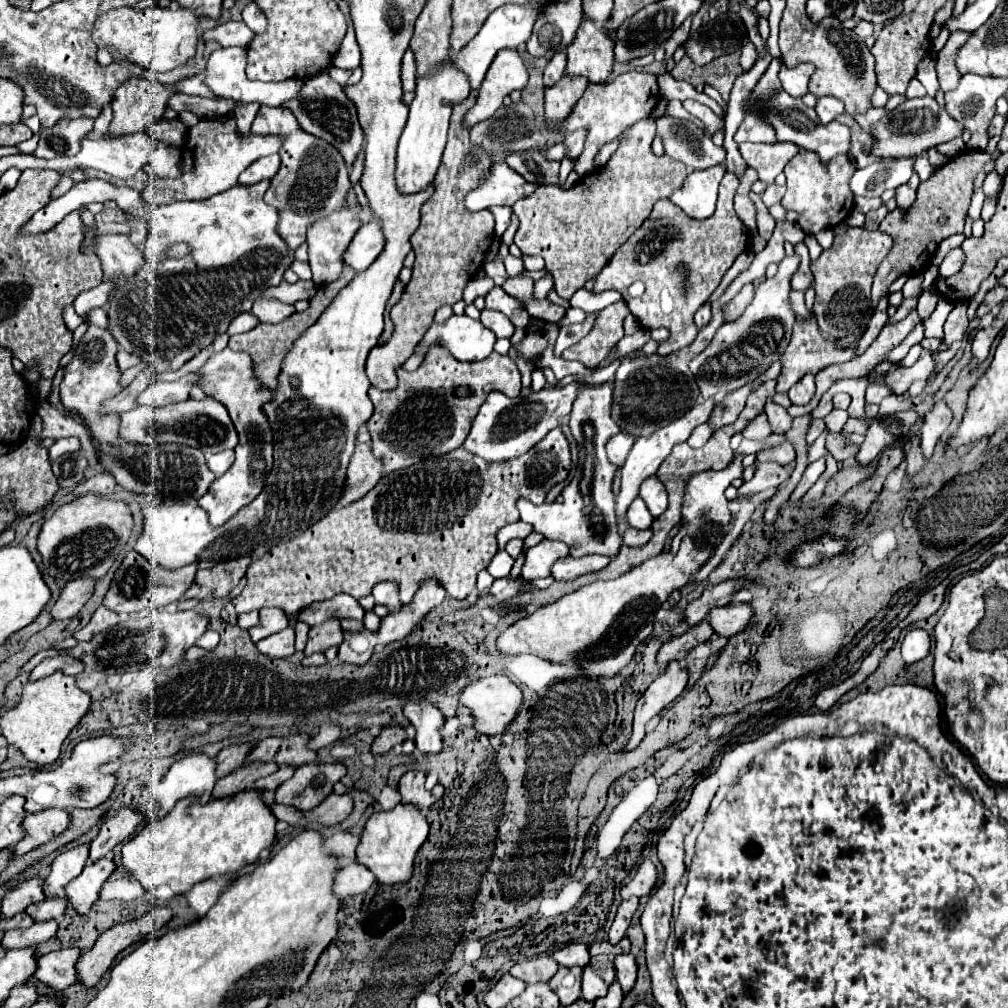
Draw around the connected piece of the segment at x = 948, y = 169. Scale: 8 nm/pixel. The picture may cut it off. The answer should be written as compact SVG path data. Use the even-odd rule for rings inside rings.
M974 149L962 151L958 157L950 159L944 167L936 169L928 181L920 183L918 199L906 213L902 213L900 209L894 209L884 217L884 221L880 223L880 231L894 239L894 249L880 263L878 273L874 277L874 285L872 285L874 303L878 303L878 299L888 293L888 287L900 275L922 273L926 269L926 265L930 263L930 259L934 257L934 251L942 239L964 231L964 215L970 207L974 177L988 161L990 161L990 155L986 151L974 151ZM940 215L948 215L946 225L938 225Z

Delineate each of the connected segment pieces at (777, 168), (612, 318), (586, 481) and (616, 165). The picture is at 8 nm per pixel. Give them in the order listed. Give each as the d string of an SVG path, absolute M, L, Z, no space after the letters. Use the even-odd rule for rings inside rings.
M742 143L740 153L748 167L754 167L760 175L760 181L768 185L774 183L776 175L786 167L786 163L800 151L794 143Z
M623 300L602 309L598 313L600 321L596 319L592 331L564 351L564 359L580 361L586 367L598 367L604 355L608 355L608 351L624 336L623 320L629 314L630 310Z
M582 383L570 413L570 429L578 443L578 467L574 479L564 487L562 505L534 505L528 499L518 501L520 519L534 525L534 531L546 535L546 539L558 539L568 545L572 557L582 555L606 555L616 557L622 545L618 533L618 521L614 513L614 495L612 481L618 467L606 459L606 441L618 433L618 425L610 417L612 403L612 385L588 385Z
M654 117L638 121L638 125L630 127L624 133L624 139L614 157L604 167L582 177L572 189L562 191L554 185L542 185L530 197L526 197L526 201L518 201L518 205L512 207L520 221L514 243L524 255L540 255L546 261L546 269L554 277L554 289L562 299L570 299L578 289L584 287L588 279L596 279L602 267L606 267L606 263L612 259L614 251L626 243L626 239L638 229L638 225L646 221L646 217L650 217L654 203L662 197L670 197L676 189L682 187L688 175L688 167L666 155L656 157L650 149L654 135Z

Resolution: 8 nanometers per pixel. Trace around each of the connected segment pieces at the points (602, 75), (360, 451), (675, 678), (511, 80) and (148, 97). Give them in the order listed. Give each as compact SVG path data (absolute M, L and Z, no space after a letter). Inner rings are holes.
M592 19L582 21L574 41L566 47L568 77L586 77L590 83L604 83L614 65L614 43Z
M358 443L354 455L350 457L340 503L348 505L352 501L358 501L380 481L380 477L382 477L382 463L374 459L368 443Z
M680 661L668 663L666 671L662 675L658 675L658 679L638 699L638 705L634 711L634 733L632 733L632 739L628 741L628 745L624 747L624 751L634 749L644 739L646 723L654 715L658 715L666 705L670 705L670 701L680 697L686 683L688 683L688 667L682 667Z
M504 49L498 53L478 89L476 103L464 115L464 127L472 127L490 119L502 105L504 97L514 89L522 89L528 81L526 67L516 49Z
M134 77L130 81L126 81L124 85L120 85L116 89L116 95L112 99L114 117L112 117L108 133L104 137L124 137L124 135L132 135L138 131L148 131L150 125L156 123L162 117L162 113L166 111L166 101L170 95L172 95L172 91L166 85L158 85L158 83L152 83L142 77Z

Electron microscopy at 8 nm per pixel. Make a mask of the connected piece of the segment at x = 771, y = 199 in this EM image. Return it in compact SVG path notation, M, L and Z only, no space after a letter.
M770 186L764 193L762 193L762 201L764 201L764 205L766 207L772 207L772 205L776 205L776 203L780 203L780 199L782 199L782 195L786 192L786 187L776 187Z

